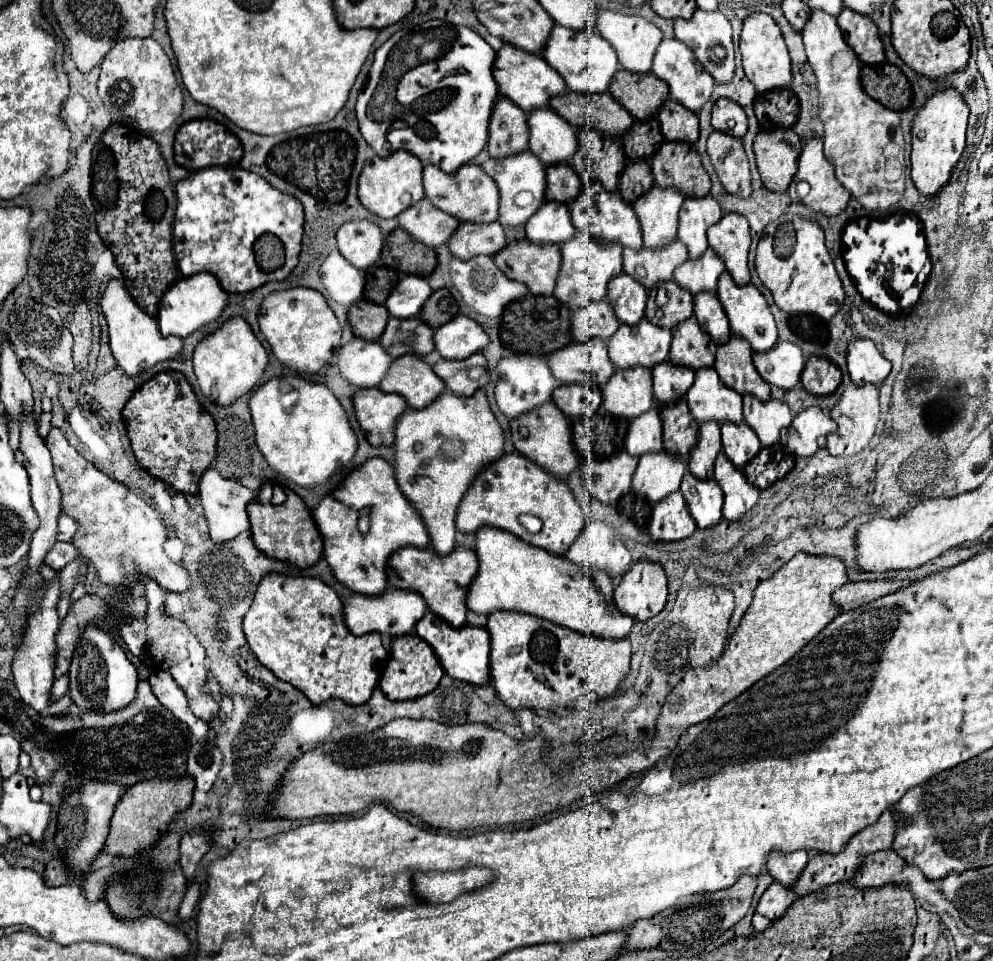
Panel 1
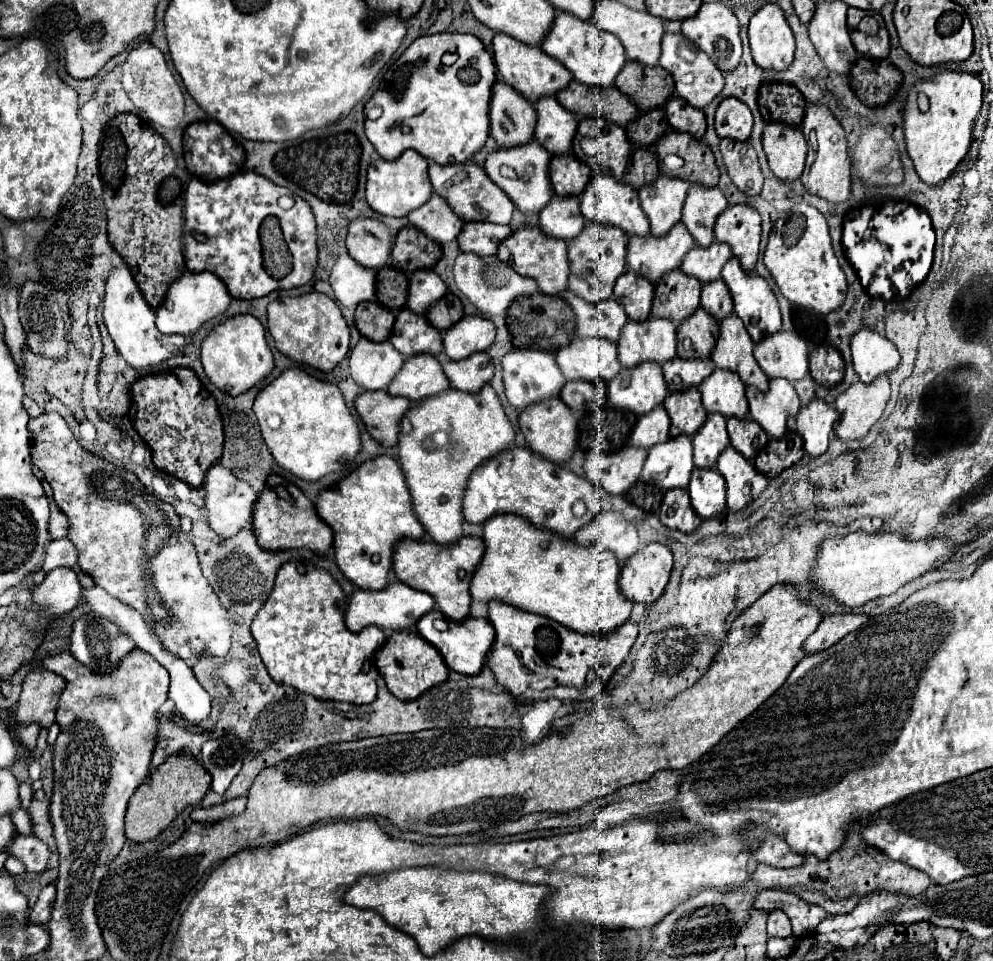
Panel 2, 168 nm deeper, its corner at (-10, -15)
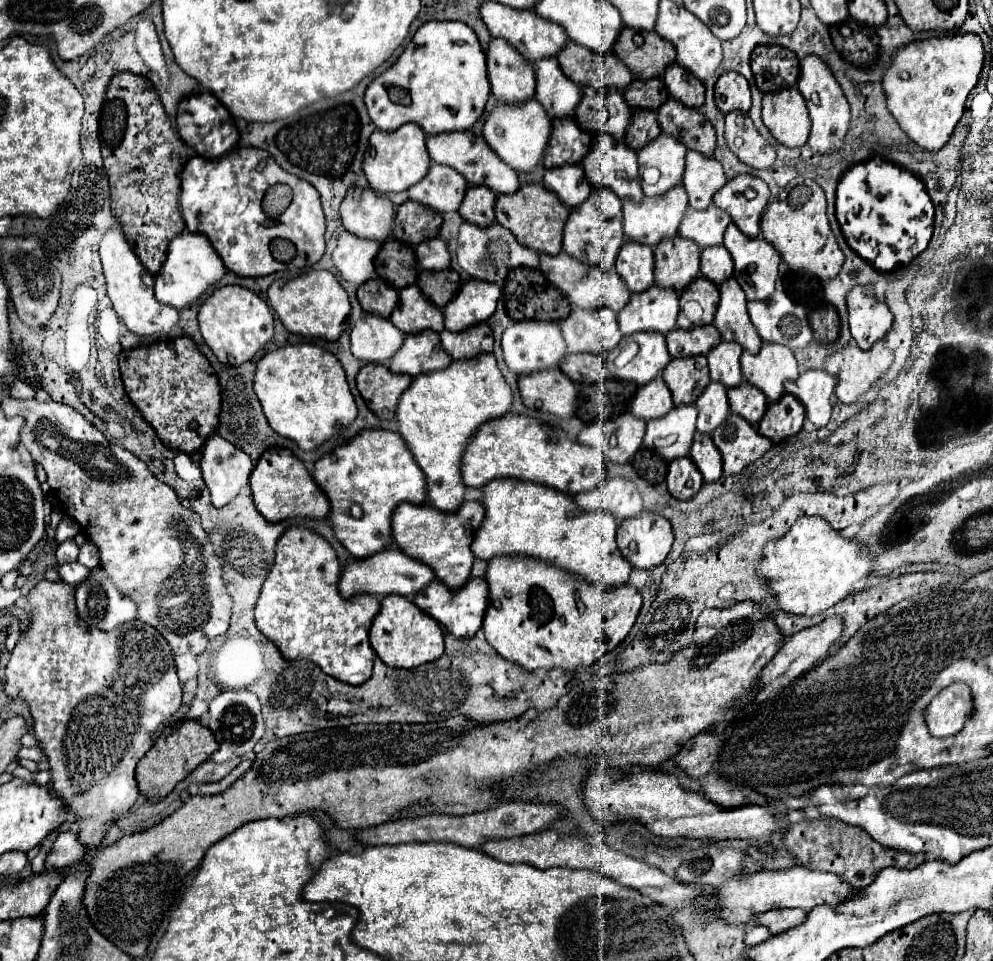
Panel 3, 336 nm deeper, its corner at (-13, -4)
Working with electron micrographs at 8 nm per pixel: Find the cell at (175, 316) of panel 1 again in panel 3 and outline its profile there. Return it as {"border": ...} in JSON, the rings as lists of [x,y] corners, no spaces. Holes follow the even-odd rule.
{"border":[[[182,231],[168,245],[166,261],[162,263],[160,271],[156,273],[154,293],[156,293],[156,299],[160,303],[172,305],[176,309],[182,309],[182,307],[190,305],[194,299],[198,299],[210,285],[220,281],[224,273],[226,273],[226,267],[220,261],[220,255],[212,247],[208,237],[202,235],[202,233]]]}

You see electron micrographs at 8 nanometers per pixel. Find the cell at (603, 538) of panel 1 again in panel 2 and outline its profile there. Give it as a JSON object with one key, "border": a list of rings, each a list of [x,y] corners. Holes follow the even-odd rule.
{"border":[[[601,512],[593,522],[577,532],[575,542],[581,546],[607,548],[617,558],[619,568],[623,568],[623,564],[641,548],[635,526],[613,512]]]}

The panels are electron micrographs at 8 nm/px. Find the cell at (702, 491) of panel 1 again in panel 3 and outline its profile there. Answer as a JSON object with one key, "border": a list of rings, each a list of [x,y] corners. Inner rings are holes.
{"border":[[[696,431],[694,443],[692,443],[692,449],[690,449],[690,457],[698,465],[706,483],[712,483],[712,481],[720,479],[720,475],[722,475],[722,457],[720,457],[720,451],[716,449],[716,445],[712,443],[710,435]]]}

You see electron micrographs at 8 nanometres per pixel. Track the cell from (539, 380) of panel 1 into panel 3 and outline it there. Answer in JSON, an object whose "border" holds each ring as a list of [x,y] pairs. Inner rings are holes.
{"border":[[[536,319],[510,323],[502,335],[502,351],[504,351],[506,365],[516,375],[558,367],[560,361],[568,355],[566,345],[564,345],[564,337],[560,333],[560,323],[558,321],[536,321]]]}

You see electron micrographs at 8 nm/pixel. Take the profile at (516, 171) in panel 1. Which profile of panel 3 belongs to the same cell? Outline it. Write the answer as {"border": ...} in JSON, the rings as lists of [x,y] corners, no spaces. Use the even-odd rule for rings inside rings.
{"border":[[[536,97],[516,105],[498,101],[498,105],[492,109],[492,113],[484,123],[484,139],[516,171],[530,171],[542,161],[550,131],[552,121],[544,113],[544,107],[536,101]]]}

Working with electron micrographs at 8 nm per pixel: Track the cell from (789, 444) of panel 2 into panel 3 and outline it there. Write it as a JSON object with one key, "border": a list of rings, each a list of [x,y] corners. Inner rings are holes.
{"border":[[[784,393],[776,403],[768,403],[768,409],[758,423],[758,433],[770,437],[772,443],[782,443],[802,429],[804,417],[800,401],[796,401],[790,393]]]}

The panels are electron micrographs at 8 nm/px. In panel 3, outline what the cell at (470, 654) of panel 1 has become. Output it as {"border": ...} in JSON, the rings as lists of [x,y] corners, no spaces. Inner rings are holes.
{"border":[[[470,577],[470,581],[466,581],[466,585],[462,585],[460,589],[448,589],[444,583],[434,579],[420,593],[416,593],[412,601],[430,617],[434,617],[440,625],[444,625],[446,631],[454,637],[472,637],[484,621],[484,613],[488,607],[488,585],[482,577]]]}

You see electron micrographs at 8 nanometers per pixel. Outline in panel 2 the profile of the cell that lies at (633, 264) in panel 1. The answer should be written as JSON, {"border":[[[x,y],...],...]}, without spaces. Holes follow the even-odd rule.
{"border":[[[677,224],[665,240],[629,240],[627,264],[629,268],[647,278],[651,284],[657,284],[667,272],[673,272],[681,266],[685,254],[693,250],[695,240],[689,236],[683,224]]]}

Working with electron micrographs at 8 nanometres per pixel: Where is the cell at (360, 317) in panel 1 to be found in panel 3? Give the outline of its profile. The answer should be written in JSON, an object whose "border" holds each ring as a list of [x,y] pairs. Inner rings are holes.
{"border":[[[376,277],[358,287],[358,301],[366,313],[390,317],[392,309],[396,307],[396,301],[398,301],[398,291],[392,289],[380,277]]]}

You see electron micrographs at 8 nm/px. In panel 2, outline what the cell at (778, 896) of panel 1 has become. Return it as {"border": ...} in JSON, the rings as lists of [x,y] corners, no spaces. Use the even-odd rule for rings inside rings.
{"border":[[[771,910],[769,920],[767,920],[767,932],[769,936],[781,936],[781,938],[791,936],[789,918],[781,910]]]}

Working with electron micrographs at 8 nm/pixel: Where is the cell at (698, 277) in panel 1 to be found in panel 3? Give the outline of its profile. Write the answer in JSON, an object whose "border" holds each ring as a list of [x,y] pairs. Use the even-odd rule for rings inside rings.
{"border":[[[710,205],[704,211],[688,207],[678,233],[686,239],[696,241],[700,247],[720,245],[724,229],[730,225],[730,221],[730,215],[724,209],[718,209],[716,205]]]}

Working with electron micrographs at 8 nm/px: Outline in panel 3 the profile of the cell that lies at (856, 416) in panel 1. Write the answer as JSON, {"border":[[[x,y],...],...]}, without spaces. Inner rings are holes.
{"border":[[[886,339],[876,341],[868,351],[860,349],[854,341],[850,341],[848,345],[844,345],[842,349],[834,351],[832,355],[826,357],[826,369],[836,375],[838,385],[836,385],[836,397],[842,403],[854,403],[862,393],[866,393],[878,379],[880,375],[890,367],[894,359],[894,351],[886,345]]]}

